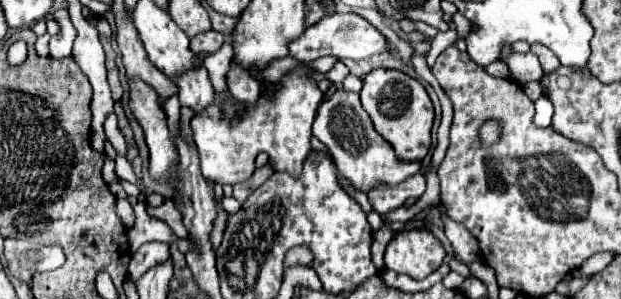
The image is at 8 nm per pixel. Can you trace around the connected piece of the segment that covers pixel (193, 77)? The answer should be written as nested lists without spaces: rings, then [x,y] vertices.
[[[203,63],[201,67],[195,67],[193,71],[181,75],[181,79],[177,79],[177,87],[181,105],[189,105],[195,111],[205,109],[213,101],[213,85]]]

